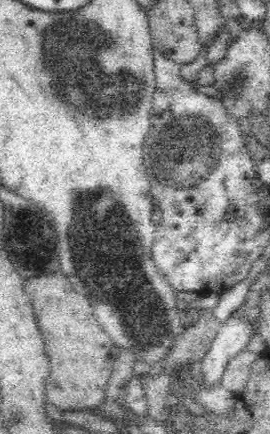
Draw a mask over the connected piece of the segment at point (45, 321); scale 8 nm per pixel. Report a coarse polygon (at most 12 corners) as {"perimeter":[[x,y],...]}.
{"perimeter":[[61,270],[25,278],[46,401],[108,401],[120,347]]}

